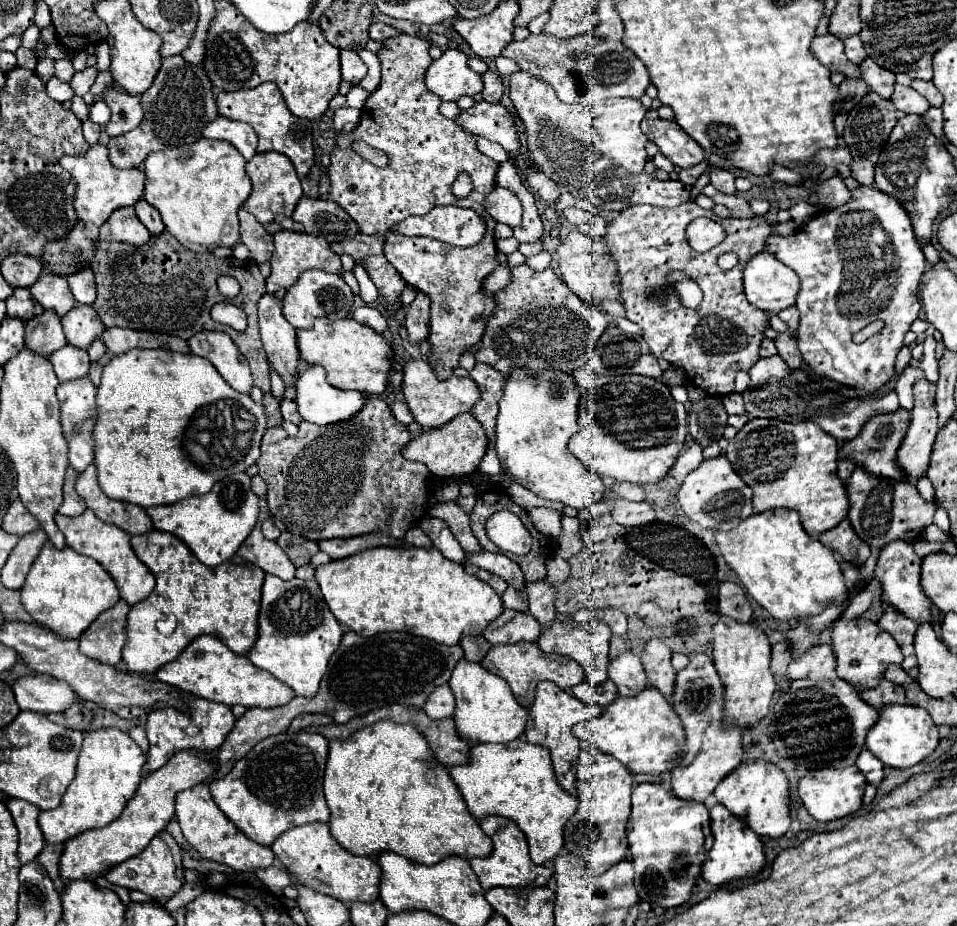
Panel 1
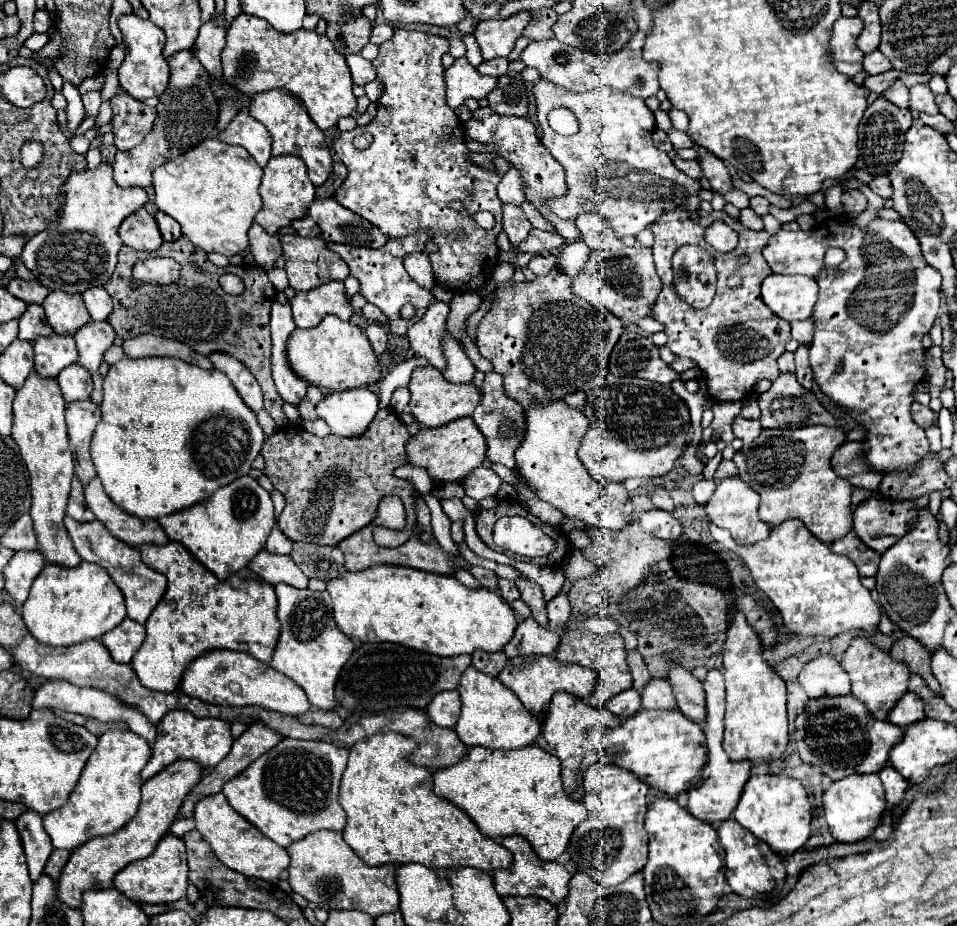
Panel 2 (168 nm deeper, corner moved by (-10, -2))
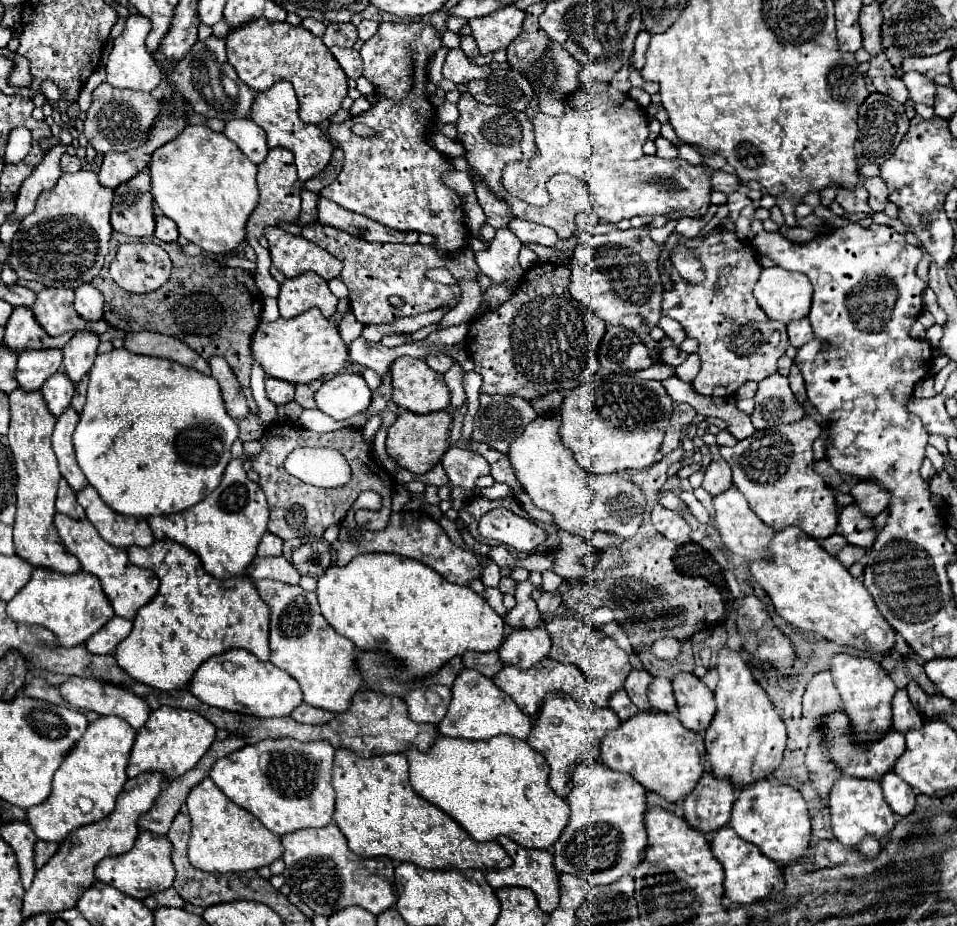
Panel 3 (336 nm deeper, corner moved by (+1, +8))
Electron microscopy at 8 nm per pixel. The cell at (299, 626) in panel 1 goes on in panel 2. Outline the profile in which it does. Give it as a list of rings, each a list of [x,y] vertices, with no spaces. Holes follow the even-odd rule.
[[[284,583],[276,585],[278,597],[278,619],[282,623],[280,639],[274,651],[270,665],[296,681],[308,695],[310,703],[322,711],[332,711],[338,707],[334,689],[336,679],[344,663],[350,659],[354,651],[354,641],[340,633],[332,619],[332,601],[328,591],[310,591],[310,589],[296,589]]]

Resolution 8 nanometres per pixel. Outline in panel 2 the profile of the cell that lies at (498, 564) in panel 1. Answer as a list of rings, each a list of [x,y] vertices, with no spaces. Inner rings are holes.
[[[526,577],[518,579],[516,587],[522,593],[522,601],[530,607],[532,619],[536,619],[538,625],[546,627],[548,625],[548,617],[546,617],[546,603],[544,603],[544,597],[542,597],[542,589],[534,581],[530,581]]]

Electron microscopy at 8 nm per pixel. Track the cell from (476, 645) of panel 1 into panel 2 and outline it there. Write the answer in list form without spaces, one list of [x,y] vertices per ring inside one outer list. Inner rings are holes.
[[[476,651],[476,653],[472,655],[472,665],[474,665],[478,671],[482,671],[482,673],[486,673],[486,675],[490,675],[490,677],[498,677],[498,673],[504,669],[506,661],[508,661],[508,657],[506,657],[502,651],[498,651],[498,653]]]

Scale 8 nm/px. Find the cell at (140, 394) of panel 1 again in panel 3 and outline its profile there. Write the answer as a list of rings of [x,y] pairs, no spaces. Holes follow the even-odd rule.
[[[125,347],[113,349],[109,353],[103,353],[95,359],[91,371],[89,371],[89,389],[87,389],[87,403],[81,411],[81,421],[75,429],[73,435],[73,445],[75,445],[75,455],[81,471],[85,473],[87,481],[97,489],[101,499],[115,509],[121,515],[131,515],[131,517],[151,517],[151,515],[169,515],[169,513],[179,513],[197,501],[205,499],[221,481],[221,475],[231,461],[231,445],[239,437],[239,425],[233,417],[229,417],[225,403],[221,399],[221,387],[217,381],[213,381],[211,375],[205,375],[193,367],[179,365],[177,361],[161,359],[161,357],[151,357],[151,355],[137,355],[127,351]]]

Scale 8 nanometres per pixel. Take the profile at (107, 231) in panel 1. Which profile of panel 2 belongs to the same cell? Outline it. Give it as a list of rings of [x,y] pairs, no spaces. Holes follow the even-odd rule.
[[[144,207],[122,221],[120,239],[124,241],[124,245],[138,251],[156,251],[162,245],[158,223]]]

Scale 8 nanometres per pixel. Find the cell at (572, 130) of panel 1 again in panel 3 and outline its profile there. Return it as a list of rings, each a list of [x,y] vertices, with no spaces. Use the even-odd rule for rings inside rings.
[[[601,81],[595,83],[595,85],[581,85],[581,87],[577,87],[573,93],[569,93],[569,95],[565,97],[565,113],[563,113],[563,117],[549,117],[549,115],[545,115],[545,113],[539,111],[539,113],[533,117],[533,133],[535,133],[535,143],[537,143],[539,155],[533,157],[533,161],[519,161],[519,163],[507,165],[507,169],[505,169],[505,173],[503,173],[503,185],[505,185],[505,189],[507,189],[511,195],[523,199],[523,201],[529,203],[529,205],[543,207],[543,205],[549,205],[549,201],[551,201],[551,199],[549,199],[549,193],[547,193],[547,181],[549,181],[553,175],[557,175],[557,173],[569,173],[569,175],[581,179],[581,181],[595,193],[595,213],[599,215],[599,219],[609,221],[609,223],[619,223],[621,219],[631,219],[631,217],[635,217],[635,215],[639,215],[639,217],[669,215],[669,219],[691,217],[693,213],[699,213],[703,207],[705,207],[705,213],[707,213],[707,207],[709,207],[709,203],[711,203],[711,199],[709,199],[709,193],[711,193],[709,173],[713,173],[713,169],[707,167],[707,165],[693,167],[693,165],[689,165],[687,161],[683,161],[683,159],[679,159],[679,157],[677,157],[677,159],[661,159],[661,157],[657,157],[657,155],[645,155],[641,147],[643,147],[643,143],[645,143],[647,135],[649,135],[649,127],[647,127],[649,117],[647,117],[647,111],[639,105],[637,115],[629,115],[629,111],[631,111],[631,109],[637,109],[637,105],[635,105],[627,95],[623,95],[623,93],[617,93],[617,95],[615,95],[615,93],[617,93],[617,91],[615,91],[609,83],[601,83]]]

